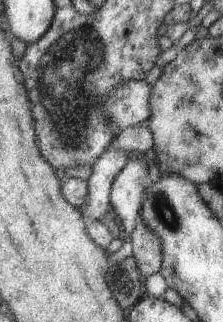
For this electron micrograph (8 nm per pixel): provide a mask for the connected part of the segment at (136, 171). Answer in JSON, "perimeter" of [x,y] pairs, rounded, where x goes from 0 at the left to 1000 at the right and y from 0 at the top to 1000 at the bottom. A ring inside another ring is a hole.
{"perimeter":[[[578,494],[498,568],[489,612],[498,668],[543,699],[556,730],[543,770],[489,792],[507,823],[529,823],[552,801],[592,795],[583,727],[596,705],[637,689],[632,630],[646,590],[673,565],[659,512],[637,500]]]}

